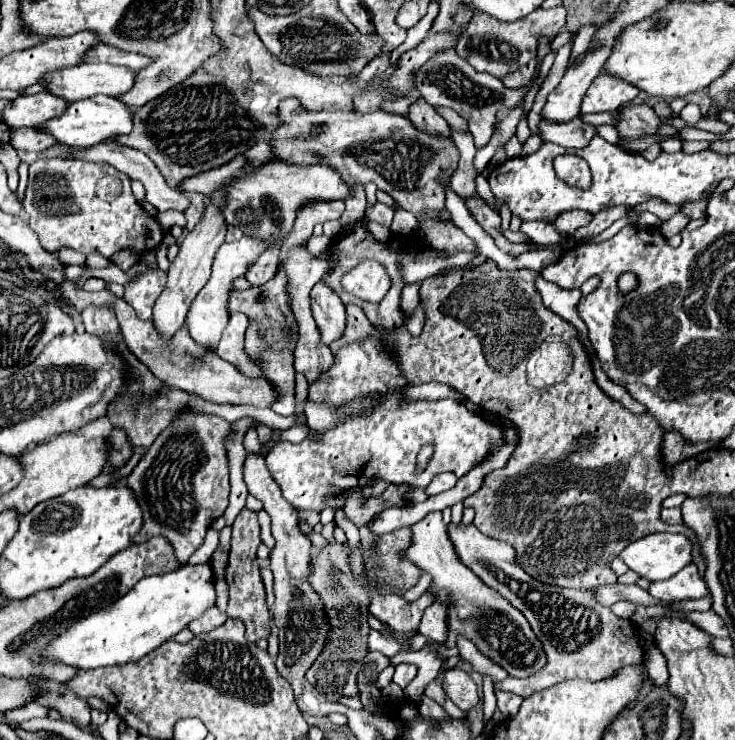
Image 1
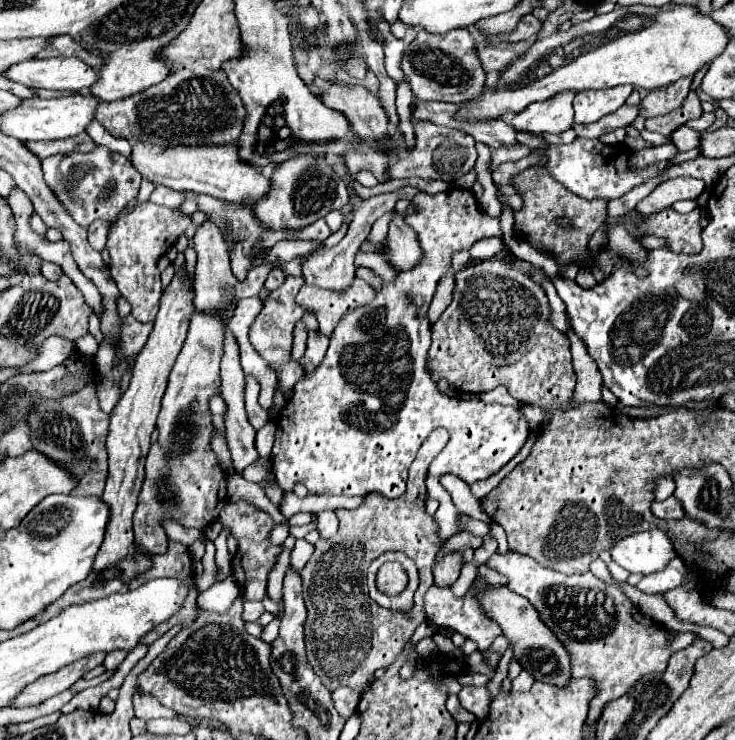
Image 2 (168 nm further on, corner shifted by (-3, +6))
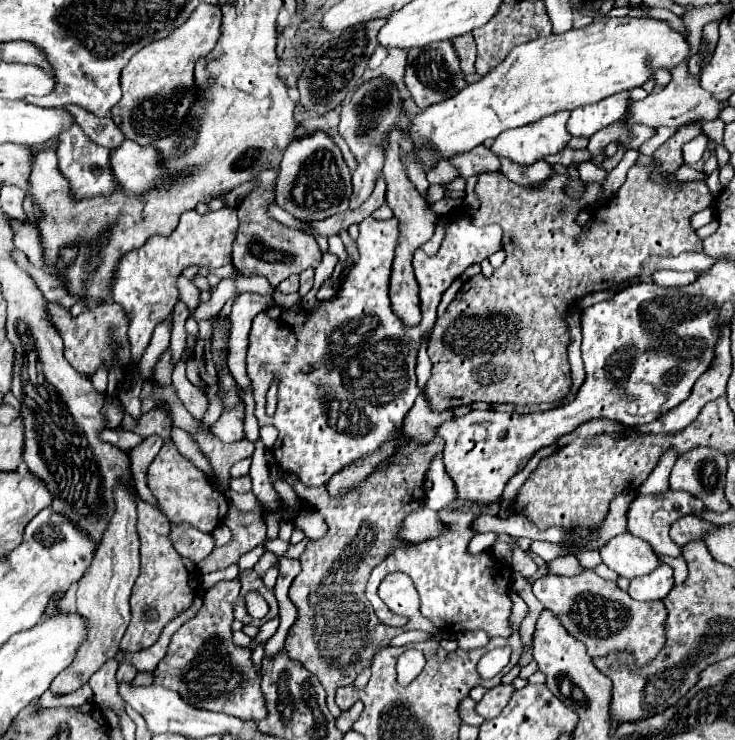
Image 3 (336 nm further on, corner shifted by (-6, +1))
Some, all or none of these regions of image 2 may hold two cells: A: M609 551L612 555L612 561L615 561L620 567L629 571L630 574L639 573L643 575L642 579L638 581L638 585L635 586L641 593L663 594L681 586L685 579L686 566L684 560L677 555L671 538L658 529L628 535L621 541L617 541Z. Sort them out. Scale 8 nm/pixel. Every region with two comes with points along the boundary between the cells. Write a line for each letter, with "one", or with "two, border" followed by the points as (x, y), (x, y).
A: two, border (677, 556), (674, 556), (656, 572), (643, 575)

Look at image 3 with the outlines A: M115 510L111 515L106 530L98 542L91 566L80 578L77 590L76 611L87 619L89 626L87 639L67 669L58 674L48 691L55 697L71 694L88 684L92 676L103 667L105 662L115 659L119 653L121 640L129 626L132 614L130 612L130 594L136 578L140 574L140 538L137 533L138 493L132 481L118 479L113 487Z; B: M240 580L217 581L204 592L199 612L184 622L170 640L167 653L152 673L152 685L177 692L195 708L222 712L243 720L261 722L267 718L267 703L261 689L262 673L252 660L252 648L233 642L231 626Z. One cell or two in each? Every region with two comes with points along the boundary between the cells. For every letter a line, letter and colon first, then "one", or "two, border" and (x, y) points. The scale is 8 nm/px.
A: one
B: one

